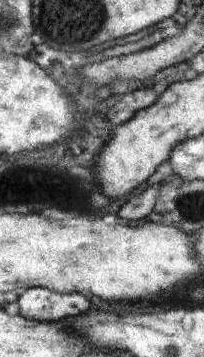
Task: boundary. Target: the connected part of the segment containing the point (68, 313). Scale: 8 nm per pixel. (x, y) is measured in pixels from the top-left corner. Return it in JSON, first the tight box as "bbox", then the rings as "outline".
{"bbox":[18,286,90,323],"outline":[[[34,286],[18,296],[19,314],[40,323],[60,322],[80,317],[90,308],[88,296],[81,293],[58,293]]]}

